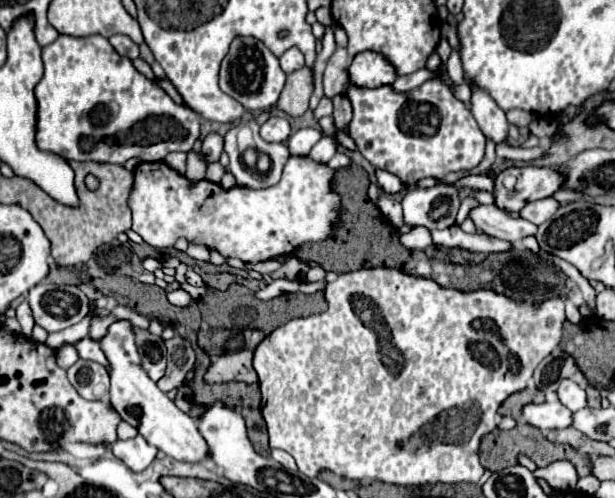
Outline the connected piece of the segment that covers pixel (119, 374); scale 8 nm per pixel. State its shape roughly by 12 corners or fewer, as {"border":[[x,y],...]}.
{"border":[[129,319],[99,341],[109,401],[123,421],[177,461],[207,445],[141,365]]}

